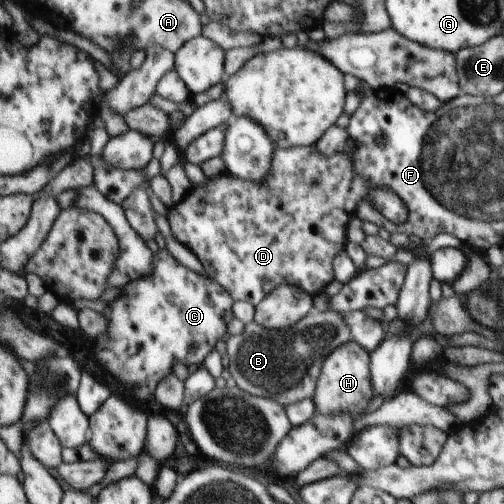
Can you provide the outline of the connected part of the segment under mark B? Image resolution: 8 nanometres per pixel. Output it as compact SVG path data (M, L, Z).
M334 310L310 311L289 329L264 328L252 321L240 335L228 338L225 366L244 393L274 399L280 406L312 399L324 361L332 351L352 340L342 315Z

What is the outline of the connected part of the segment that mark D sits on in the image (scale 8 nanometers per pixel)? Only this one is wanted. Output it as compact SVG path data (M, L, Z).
M290 147L273 152L271 172L262 183L245 181L224 173L207 178L205 186L192 190L168 210L166 218L175 239L191 250L204 266L205 274L221 284L236 301L256 306L280 285L296 285L310 296L318 295L335 279L334 257L345 250L347 223L355 216L357 204L370 201L392 223L404 223L408 209L389 189L367 184L352 170L347 154L326 159L312 147Z

